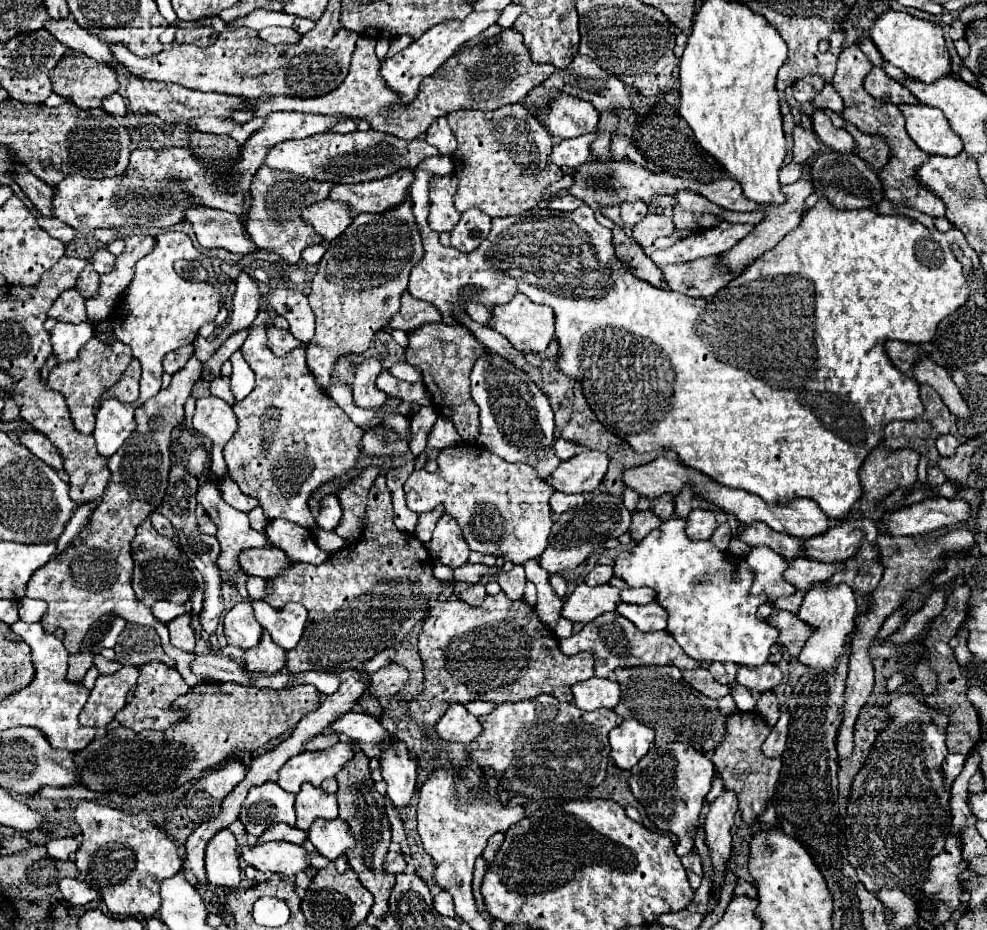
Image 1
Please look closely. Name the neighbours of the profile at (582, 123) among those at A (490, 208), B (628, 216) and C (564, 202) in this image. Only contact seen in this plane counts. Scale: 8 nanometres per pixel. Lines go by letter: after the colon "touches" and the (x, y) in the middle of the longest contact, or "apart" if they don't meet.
A: touches (542, 125)
B: apart
C: apart

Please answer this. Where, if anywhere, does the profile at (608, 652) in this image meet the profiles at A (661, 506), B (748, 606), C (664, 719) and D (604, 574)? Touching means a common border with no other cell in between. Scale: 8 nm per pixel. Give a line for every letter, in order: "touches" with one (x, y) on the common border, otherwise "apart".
A: apart
B: touches (681, 647)
C: touches (647, 664)
D: apart

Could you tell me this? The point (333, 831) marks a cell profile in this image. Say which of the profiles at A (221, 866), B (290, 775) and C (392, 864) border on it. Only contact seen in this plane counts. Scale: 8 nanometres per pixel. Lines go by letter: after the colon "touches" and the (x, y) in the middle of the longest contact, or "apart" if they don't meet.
A: apart
B: apart
C: apart

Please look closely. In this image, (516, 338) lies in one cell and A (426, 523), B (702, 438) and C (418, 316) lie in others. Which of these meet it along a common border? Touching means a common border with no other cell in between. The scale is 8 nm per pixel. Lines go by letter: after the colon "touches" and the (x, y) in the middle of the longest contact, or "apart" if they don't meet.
A: apart
B: touches (535, 303)
C: apart

